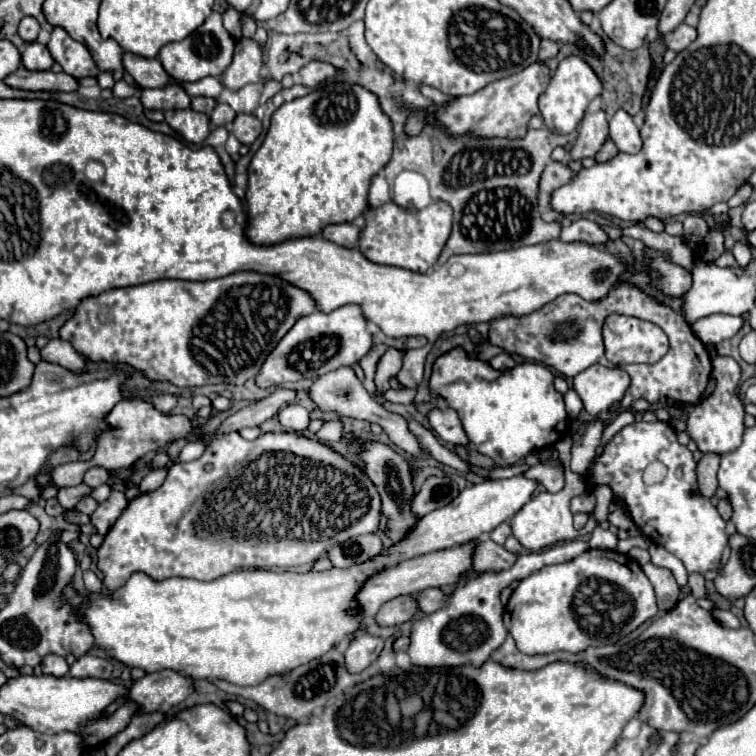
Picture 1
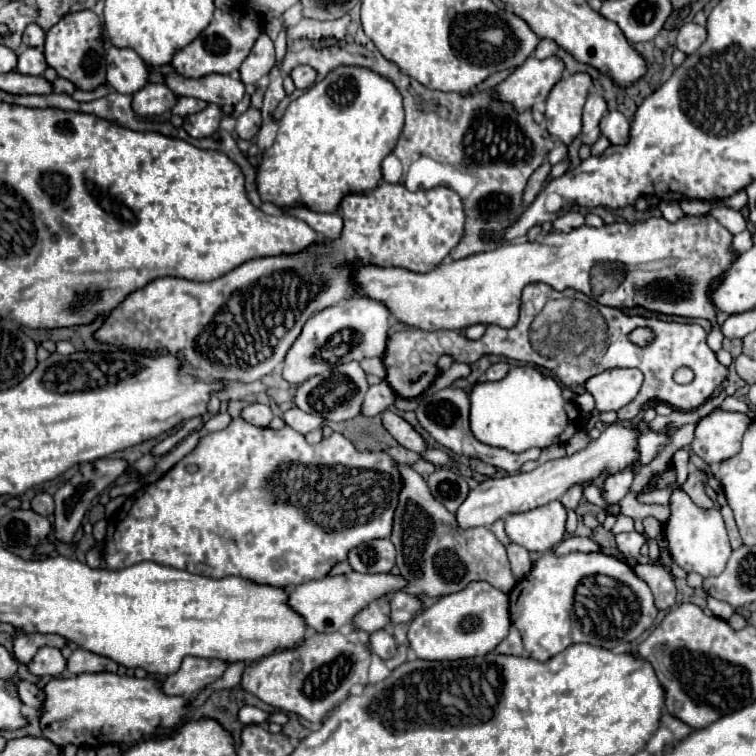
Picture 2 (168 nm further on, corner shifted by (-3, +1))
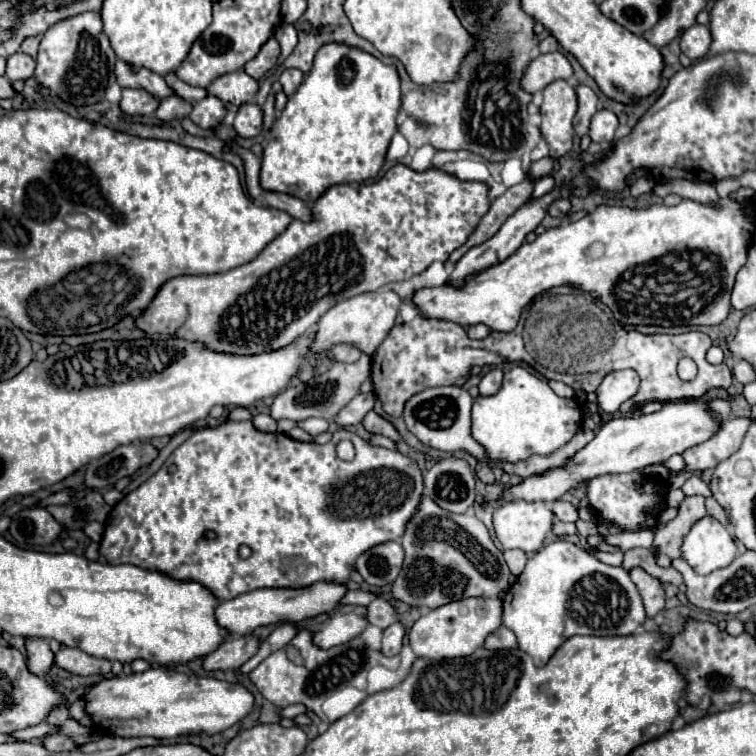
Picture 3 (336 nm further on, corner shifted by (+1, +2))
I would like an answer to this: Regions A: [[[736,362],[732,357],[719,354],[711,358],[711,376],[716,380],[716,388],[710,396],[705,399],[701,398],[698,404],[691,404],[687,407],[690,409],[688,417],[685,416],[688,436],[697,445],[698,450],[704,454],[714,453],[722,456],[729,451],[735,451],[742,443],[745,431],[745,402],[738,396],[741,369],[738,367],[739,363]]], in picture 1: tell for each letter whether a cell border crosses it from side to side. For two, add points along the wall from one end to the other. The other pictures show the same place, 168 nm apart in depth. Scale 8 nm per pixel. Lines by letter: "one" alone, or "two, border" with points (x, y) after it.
A: one

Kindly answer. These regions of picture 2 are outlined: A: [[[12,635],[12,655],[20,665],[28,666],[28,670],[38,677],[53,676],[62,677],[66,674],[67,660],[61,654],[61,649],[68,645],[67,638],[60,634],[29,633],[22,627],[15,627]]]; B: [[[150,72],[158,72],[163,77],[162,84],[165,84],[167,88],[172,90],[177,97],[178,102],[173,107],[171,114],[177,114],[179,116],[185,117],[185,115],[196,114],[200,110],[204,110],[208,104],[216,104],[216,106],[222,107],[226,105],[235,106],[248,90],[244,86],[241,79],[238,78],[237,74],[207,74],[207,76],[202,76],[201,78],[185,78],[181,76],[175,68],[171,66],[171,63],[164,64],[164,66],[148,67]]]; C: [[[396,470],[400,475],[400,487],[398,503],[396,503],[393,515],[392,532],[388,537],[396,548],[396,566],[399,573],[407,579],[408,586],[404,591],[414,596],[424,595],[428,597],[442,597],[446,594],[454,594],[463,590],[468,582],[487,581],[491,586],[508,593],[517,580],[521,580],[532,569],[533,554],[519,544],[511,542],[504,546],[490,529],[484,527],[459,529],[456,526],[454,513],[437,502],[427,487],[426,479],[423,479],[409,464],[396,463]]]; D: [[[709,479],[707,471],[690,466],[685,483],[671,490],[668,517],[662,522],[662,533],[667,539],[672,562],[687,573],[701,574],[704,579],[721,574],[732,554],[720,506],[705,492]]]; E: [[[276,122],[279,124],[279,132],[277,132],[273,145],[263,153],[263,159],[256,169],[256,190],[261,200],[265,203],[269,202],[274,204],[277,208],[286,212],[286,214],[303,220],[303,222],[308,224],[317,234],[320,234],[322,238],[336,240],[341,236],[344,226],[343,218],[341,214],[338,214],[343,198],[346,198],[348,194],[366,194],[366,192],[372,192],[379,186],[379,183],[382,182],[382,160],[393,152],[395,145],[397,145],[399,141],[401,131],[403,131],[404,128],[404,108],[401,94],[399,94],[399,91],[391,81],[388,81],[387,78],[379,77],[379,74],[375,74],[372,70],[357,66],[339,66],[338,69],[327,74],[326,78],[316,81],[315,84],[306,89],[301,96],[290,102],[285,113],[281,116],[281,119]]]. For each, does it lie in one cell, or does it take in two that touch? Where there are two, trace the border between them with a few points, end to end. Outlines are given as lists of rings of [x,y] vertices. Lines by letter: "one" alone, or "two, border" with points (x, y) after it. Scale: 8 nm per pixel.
A: two, border (60, 650), (57, 647), (45, 645), (34, 654), (28, 665)
B: two, border (178, 97), (192, 96), (208, 103)
C: two, border (506, 546), (505, 553), (510, 570), (517, 579)
D: two, border (681, 486), (698, 505), (706, 508), (714, 505)
E: two, border (285, 211), (290, 207), (303, 205), (312, 211), (337, 213)

